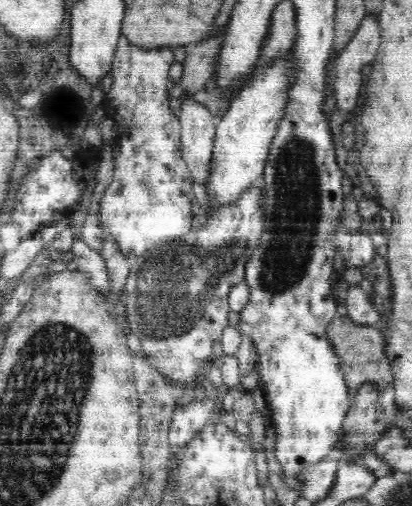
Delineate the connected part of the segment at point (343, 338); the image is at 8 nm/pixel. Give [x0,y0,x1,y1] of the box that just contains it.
[326,315,394,398]

